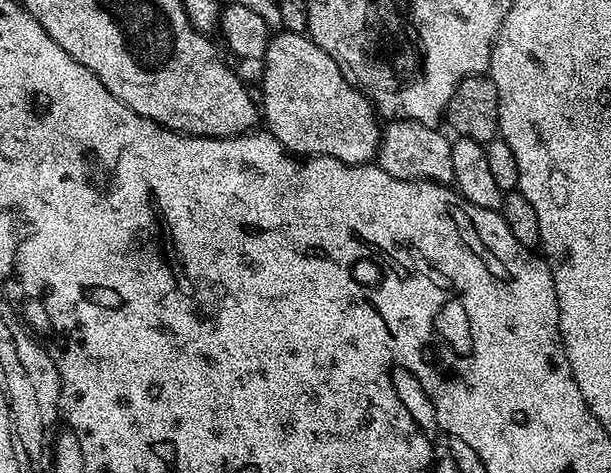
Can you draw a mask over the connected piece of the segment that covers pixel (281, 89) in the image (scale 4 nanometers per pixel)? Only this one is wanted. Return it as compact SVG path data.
M277 31L269 38L263 60L264 69L259 78L259 109L263 114L264 128L277 140L280 148L305 157L334 157L352 165L363 165L376 158L383 128L379 114L368 97L343 79L339 63L335 63L323 47L316 45L305 33Z

